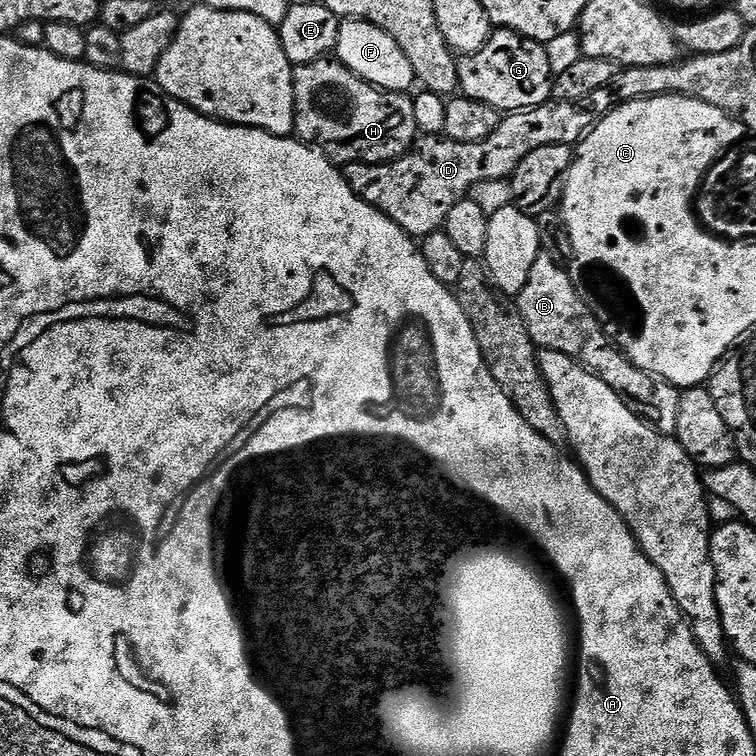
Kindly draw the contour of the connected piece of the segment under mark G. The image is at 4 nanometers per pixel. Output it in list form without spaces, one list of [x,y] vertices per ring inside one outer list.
[[[496,28],[476,53],[461,55],[456,60],[460,79],[459,91],[472,100],[489,104],[501,114],[524,112],[549,103],[552,95],[550,58],[546,58],[544,45],[537,40],[519,36],[509,28]]]

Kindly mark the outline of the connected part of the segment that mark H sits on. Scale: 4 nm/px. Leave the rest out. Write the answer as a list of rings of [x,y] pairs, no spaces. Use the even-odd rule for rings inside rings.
[[[335,58],[295,65],[292,70],[292,81],[294,82],[295,139],[323,152],[337,165],[386,164],[390,160],[405,156],[418,139],[411,95],[375,88],[362,78],[358,78],[345,64]]]

